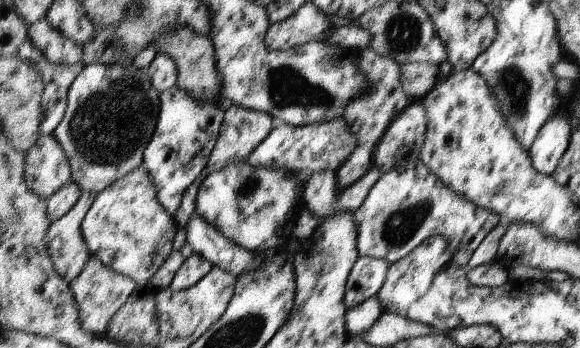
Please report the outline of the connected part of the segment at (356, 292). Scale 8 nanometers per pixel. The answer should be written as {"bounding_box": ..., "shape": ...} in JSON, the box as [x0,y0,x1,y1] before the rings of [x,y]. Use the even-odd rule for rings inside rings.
{"bounding_box":[344,256,390,309],"shape":[[[359,256],[346,282],[346,294],[344,294],[346,308],[350,309],[364,300],[376,297],[387,278],[386,272],[389,266],[390,263],[386,260]]]}

